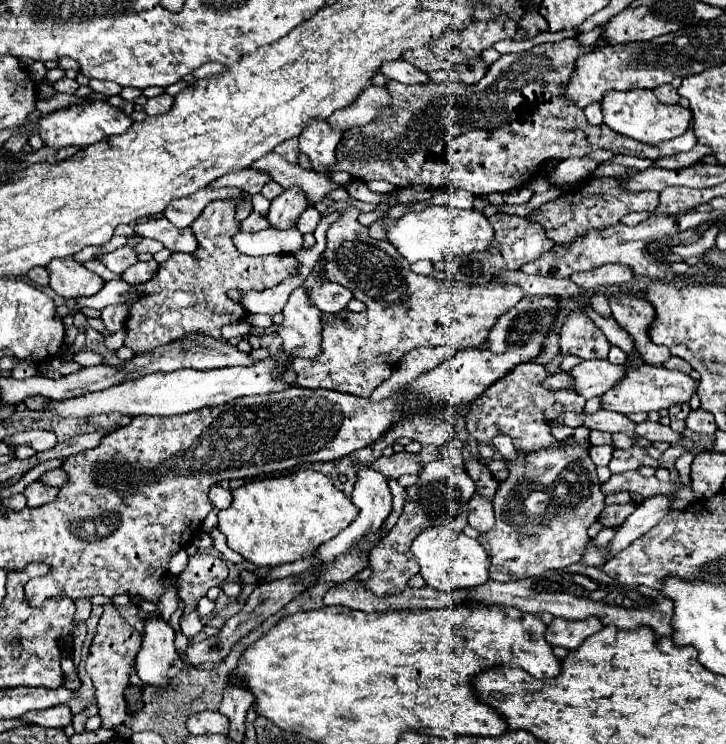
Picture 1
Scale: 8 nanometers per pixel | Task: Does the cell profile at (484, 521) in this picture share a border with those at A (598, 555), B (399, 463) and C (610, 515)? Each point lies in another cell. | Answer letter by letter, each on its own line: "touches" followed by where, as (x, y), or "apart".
A: apart
B: apart
C: apart

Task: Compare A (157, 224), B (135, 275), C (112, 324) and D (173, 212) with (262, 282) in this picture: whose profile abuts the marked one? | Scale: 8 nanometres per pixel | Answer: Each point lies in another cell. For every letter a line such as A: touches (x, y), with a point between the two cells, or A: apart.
A: touches (196, 242)
B: touches (149, 278)
C: touches (127, 316)
D: touches (210, 202)

